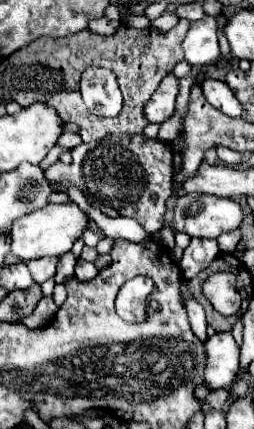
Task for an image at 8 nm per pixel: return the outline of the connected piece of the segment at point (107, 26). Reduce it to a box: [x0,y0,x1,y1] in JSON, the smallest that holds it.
[88,17,120,35]

